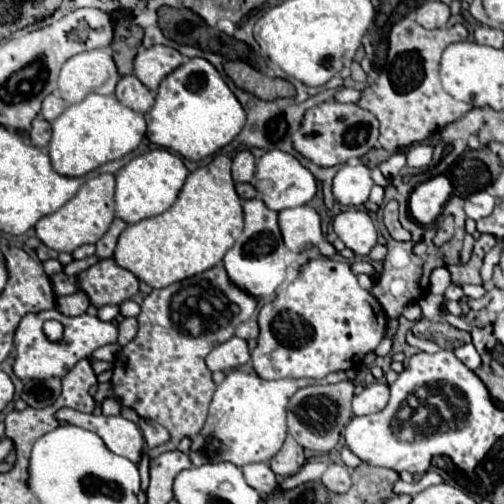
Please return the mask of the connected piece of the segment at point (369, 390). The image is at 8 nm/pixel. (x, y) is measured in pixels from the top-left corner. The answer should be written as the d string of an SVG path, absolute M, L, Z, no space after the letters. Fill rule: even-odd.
M372 383L364 387L360 395L354 397L352 409L356 415L370 415L382 411L388 403L388 385L386 383Z

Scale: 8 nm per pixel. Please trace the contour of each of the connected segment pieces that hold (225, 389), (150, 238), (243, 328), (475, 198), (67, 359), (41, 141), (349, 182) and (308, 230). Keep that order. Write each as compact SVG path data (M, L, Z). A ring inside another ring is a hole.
M240 369L228 371L224 381L216 387L210 413L204 429L192 439L190 461L198 467L208 461L230 461L236 467L270 461L286 439L286 411L288 401L302 385L333 385L344 381L346 373L332 373L326 379L260 379L256 373L244 373Z
M230 159L226 175L222 173L212 163L198 167L186 177L176 203L168 211L128 225L114 249L116 265L156 289L218 265L244 229L242 203L230 175Z
M248 319L248 321L244 321L244 323L240 323L238 327L236 327L236 337L242 337L242 339L256 339L258 337L258 323L256 323L256 319Z
M478 191L478 193L474 193L474 195L470 195L470 197L466 199L464 211L466 211L466 215L468 215L470 219L478 221L478 219L482 219L482 217L486 217L486 215L492 213L494 201L496 201L496 199L494 199L488 191Z
M48 309L40 313L28 313L14 335L14 347L16 347L16 361L14 361L14 375L18 379L50 379L50 377L64 377L80 359L90 357L94 349L116 343L118 339L118 327L114 323L100 321L98 317L92 317L88 313L68 317L60 313L58 309ZM46 319L56 319L64 325L64 337L60 341L48 341L48 337L42 331L42 323Z
M36 117L32 121L32 129L30 129L30 141L36 145L36 147L46 147L50 143L50 137L52 137L52 129L50 129L50 123L42 117Z
M346 163L340 167L340 171L334 175L332 181L332 193L334 199L344 205L364 205L368 201L370 189L372 189L372 177L370 169L364 163Z
M310 205L280 211L278 225L284 245L294 253L302 253L306 247L318 245L324 239L320 229L320 217Z

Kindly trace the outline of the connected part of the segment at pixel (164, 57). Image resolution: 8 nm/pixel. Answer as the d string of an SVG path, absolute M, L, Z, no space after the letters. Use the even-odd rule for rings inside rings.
M154 45L142 53L136 55L134 59L134 75L150 89L156 91L160 81L172 73L176 67L180 67L184 63L184 57L172 49L172 47L164 47L164 45Z

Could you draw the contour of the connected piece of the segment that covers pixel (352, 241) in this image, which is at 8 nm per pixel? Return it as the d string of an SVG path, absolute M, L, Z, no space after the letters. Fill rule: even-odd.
M348 209L338 213L334 219L334 231L356 255L368 255L370 249L376 245L378 237L370 215L360 209Z

